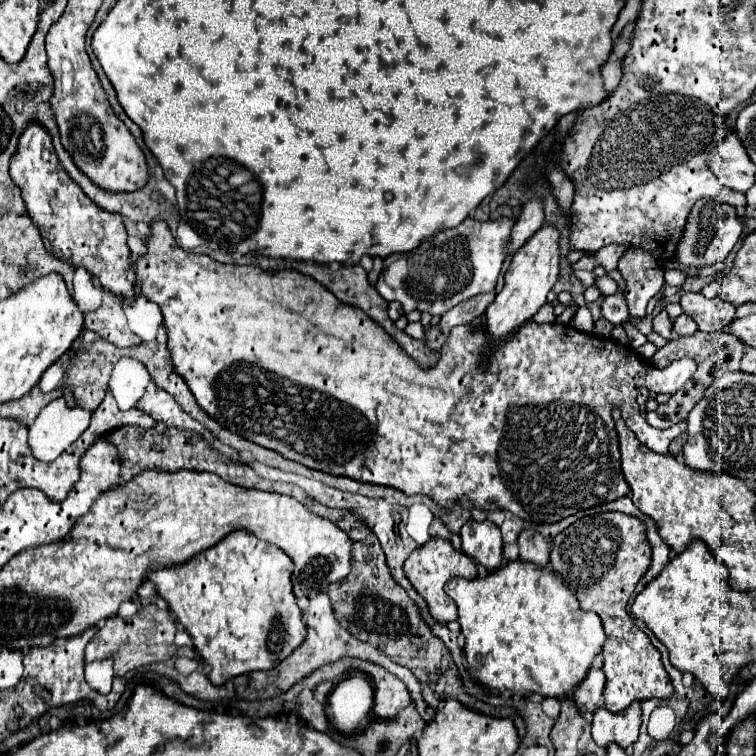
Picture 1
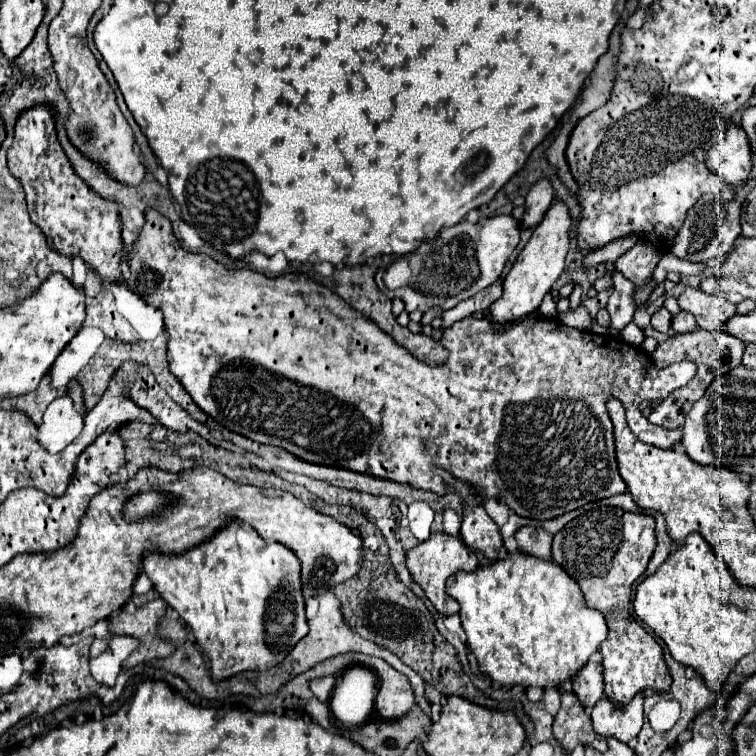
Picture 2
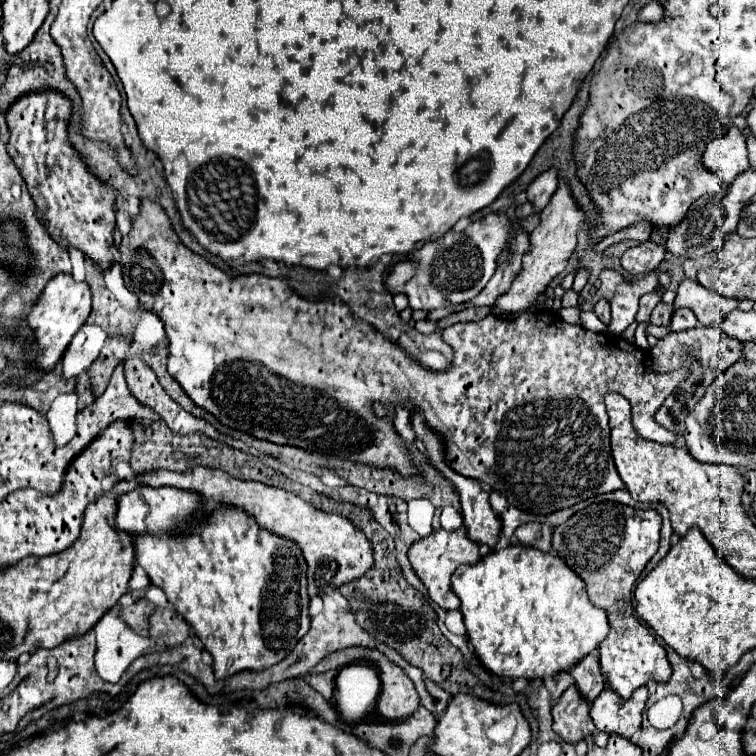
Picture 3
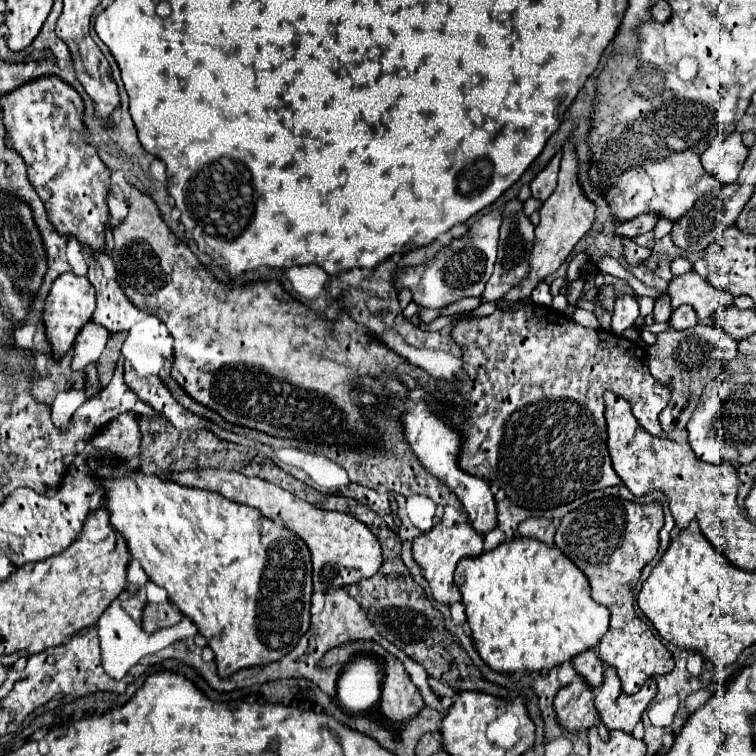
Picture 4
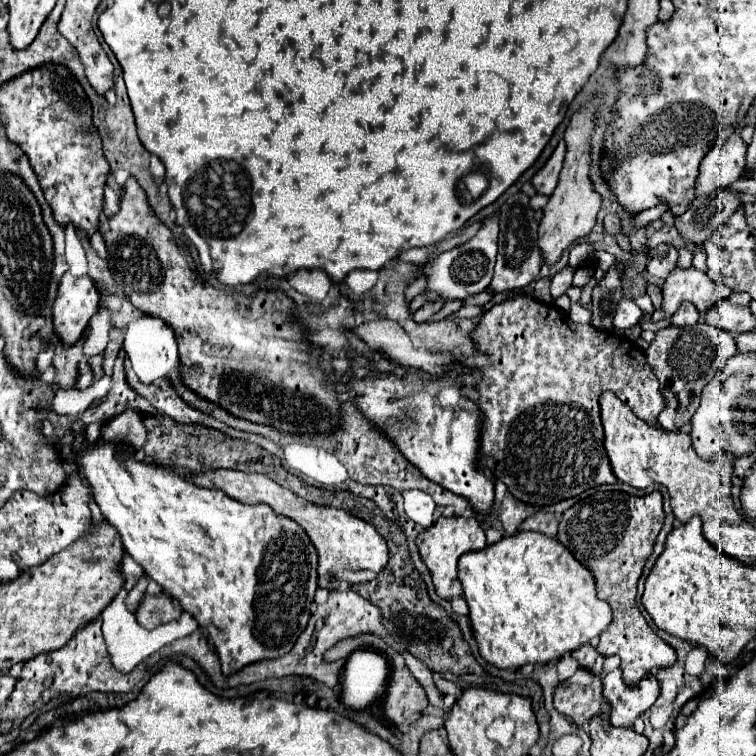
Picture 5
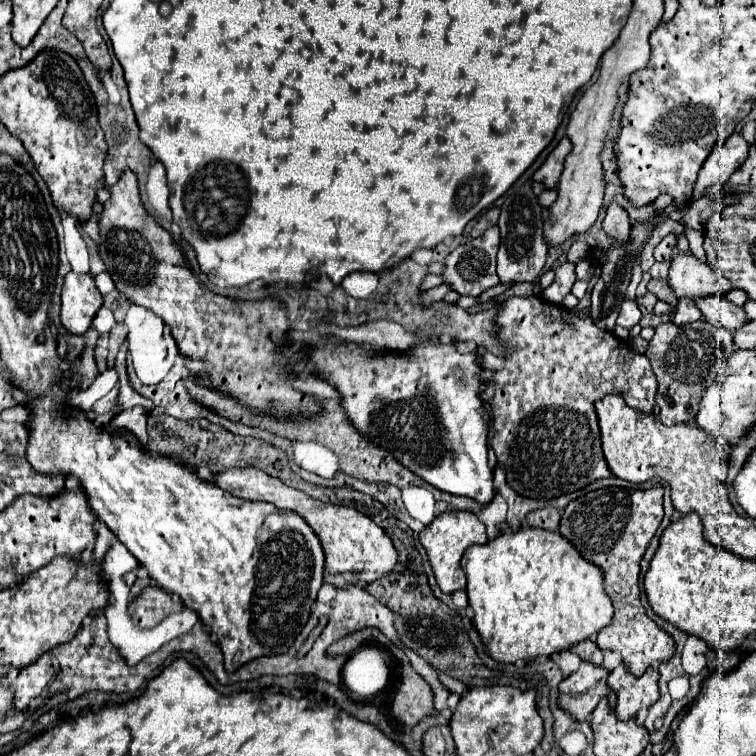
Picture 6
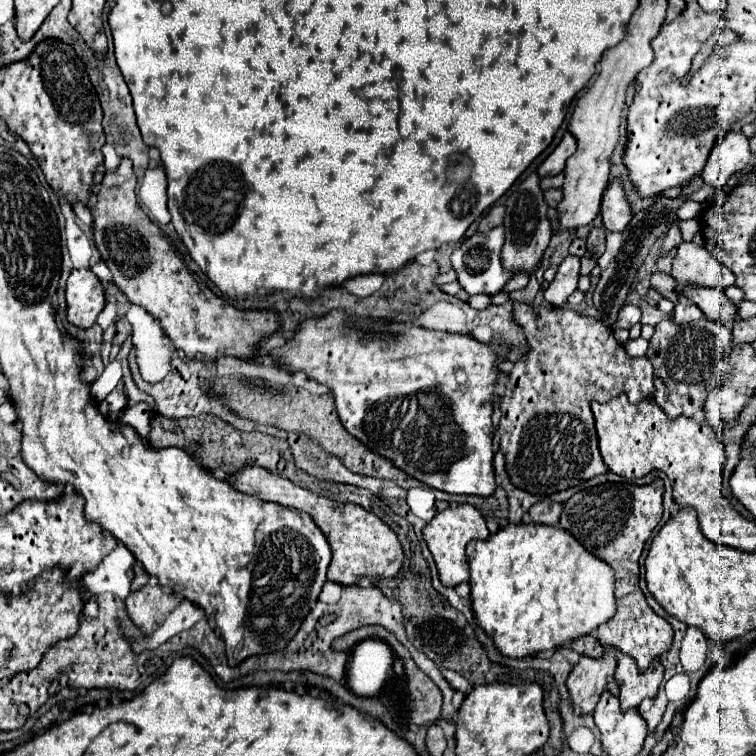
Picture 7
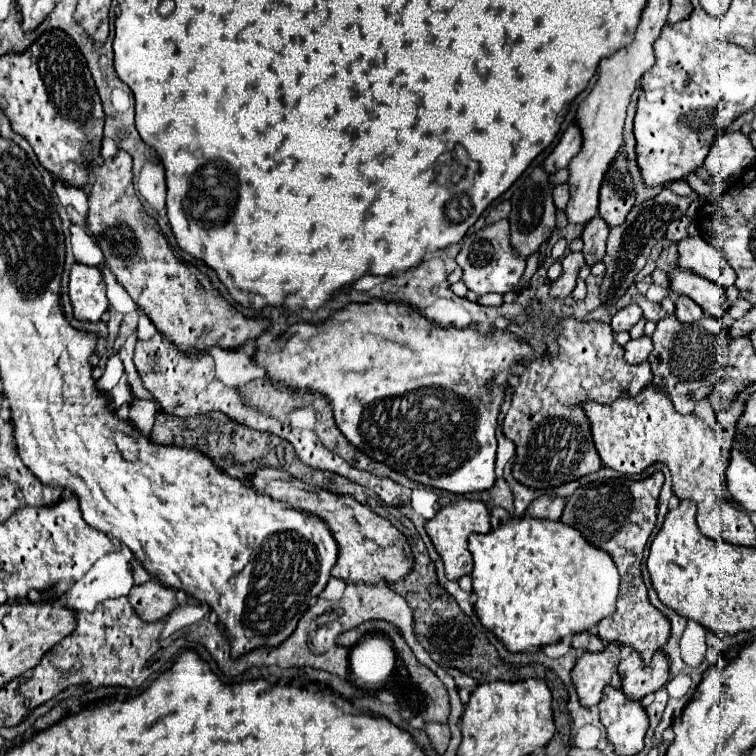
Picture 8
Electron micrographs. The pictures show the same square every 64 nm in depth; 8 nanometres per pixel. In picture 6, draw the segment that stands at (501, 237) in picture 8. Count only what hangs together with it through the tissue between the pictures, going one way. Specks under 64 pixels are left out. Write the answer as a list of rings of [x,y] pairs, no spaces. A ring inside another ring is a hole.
[[[498,226],[486,230],[480,238],[472,238],[468,244],[458,246],[454,252],[446,258],[446,270],[444,280],[452,286],[452,290],[460,292],[462,296],[480,296],[484,290],[500,284],[500,278],[496,274],[496,254],[500,246],[500,230]]]

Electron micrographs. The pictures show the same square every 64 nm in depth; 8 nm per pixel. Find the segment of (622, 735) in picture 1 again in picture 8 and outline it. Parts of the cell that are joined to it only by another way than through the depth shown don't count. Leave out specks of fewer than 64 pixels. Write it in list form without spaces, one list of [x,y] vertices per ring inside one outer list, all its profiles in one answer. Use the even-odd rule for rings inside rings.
[[[634,650],[622,652],[618,674],[622,678],[622,690],[626,692],[626,696],[640,700],[646,694],[656,692],[668,682],[670,678],[668,656],[662,650],[658,650],[652,656],[652,662],[646,666],[642,662],[640,652],[634,652]]]

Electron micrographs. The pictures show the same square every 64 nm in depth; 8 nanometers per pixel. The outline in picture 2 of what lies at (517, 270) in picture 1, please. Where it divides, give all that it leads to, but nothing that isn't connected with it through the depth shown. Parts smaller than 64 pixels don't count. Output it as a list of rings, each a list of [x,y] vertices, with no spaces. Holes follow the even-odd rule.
[[[554,200],[554,204],[544,214],[542,222],[534,228],[528,244],[518,254],[512,270],[508,272],[508,276],[504,280],[502,296],[490,306],[490,316],[494,322],[504,324],[504,322],[520,320],[540,306],[544,294],[552,288],[552,284],[564,272],[564,260],[570,250],[570,234],[568,232],[572,228],[572,224],[574,224],[574,218],[570,216],[568,206],[562,200]]]

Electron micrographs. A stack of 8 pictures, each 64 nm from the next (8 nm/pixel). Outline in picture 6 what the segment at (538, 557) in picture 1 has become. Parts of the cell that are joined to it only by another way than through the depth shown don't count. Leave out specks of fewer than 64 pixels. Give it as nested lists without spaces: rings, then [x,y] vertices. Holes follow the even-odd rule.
[[[544,506],[538,508],[534,512],[530,512],[526,516],[528,524],[534,528],[544,528],[544,530],[558,530],[558,522],[560,522],[560,512],[552,506]]]

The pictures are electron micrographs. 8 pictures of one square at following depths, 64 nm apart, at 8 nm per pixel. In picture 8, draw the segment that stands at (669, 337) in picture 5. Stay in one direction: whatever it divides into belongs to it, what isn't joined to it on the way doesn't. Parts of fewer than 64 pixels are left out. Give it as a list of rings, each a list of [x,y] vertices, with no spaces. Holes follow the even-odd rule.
[[[666,316],[658,322],[652,342],[654,350],[648,358],[654,374],[652,384],[670,394],[676,410],[682,414],[692,414],[694,404],[712,394],[722,376],[730,344],[728,328],[722,324],[722,320],[712,316],[704,316],[692,324],[682,324],[676,316]]]

